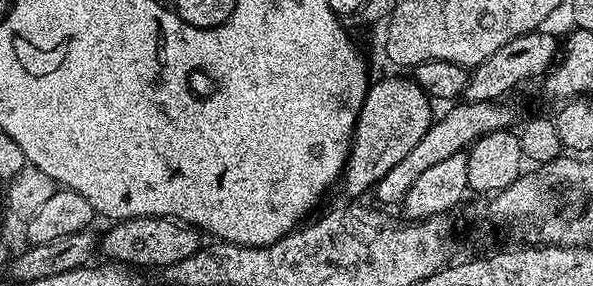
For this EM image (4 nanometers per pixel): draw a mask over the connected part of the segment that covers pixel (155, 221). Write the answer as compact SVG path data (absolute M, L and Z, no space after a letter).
M126 218L109 225L108 232L99 239L98 246L105 259L119 262L129 268L141 268L140 266L157 266L163 268L170 264L178 264L178 260L186 260L188 256L194 256L202 248L201 231L194 226L186 226L175 218Z

